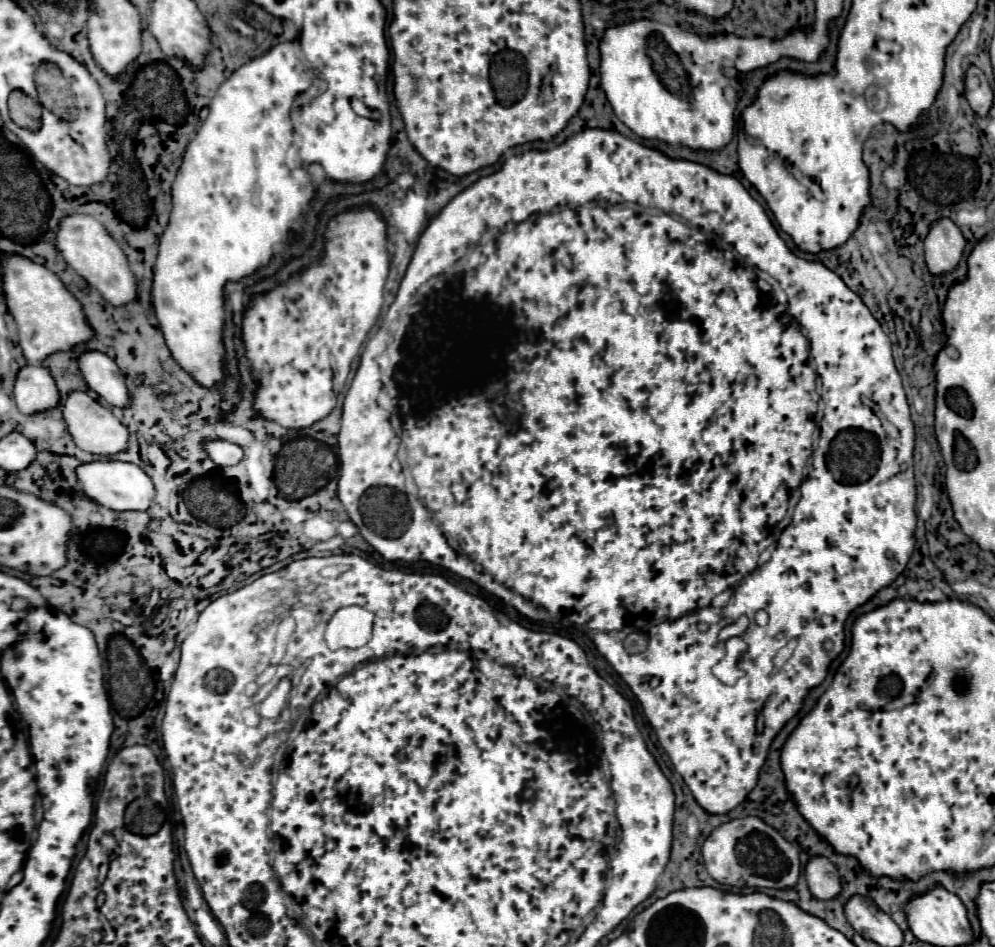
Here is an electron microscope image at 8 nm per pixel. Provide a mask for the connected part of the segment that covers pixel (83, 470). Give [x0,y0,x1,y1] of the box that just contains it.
[76,461,156,511]

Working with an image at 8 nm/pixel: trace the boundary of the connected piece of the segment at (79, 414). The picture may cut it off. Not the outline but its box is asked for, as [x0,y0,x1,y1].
[64,391,130,455]

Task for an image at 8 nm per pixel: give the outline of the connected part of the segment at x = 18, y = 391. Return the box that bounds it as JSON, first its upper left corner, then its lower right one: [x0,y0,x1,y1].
[14,365,60,413]

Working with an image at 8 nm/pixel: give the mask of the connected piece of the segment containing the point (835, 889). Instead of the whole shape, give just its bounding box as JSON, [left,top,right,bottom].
[806,857,842,901]

